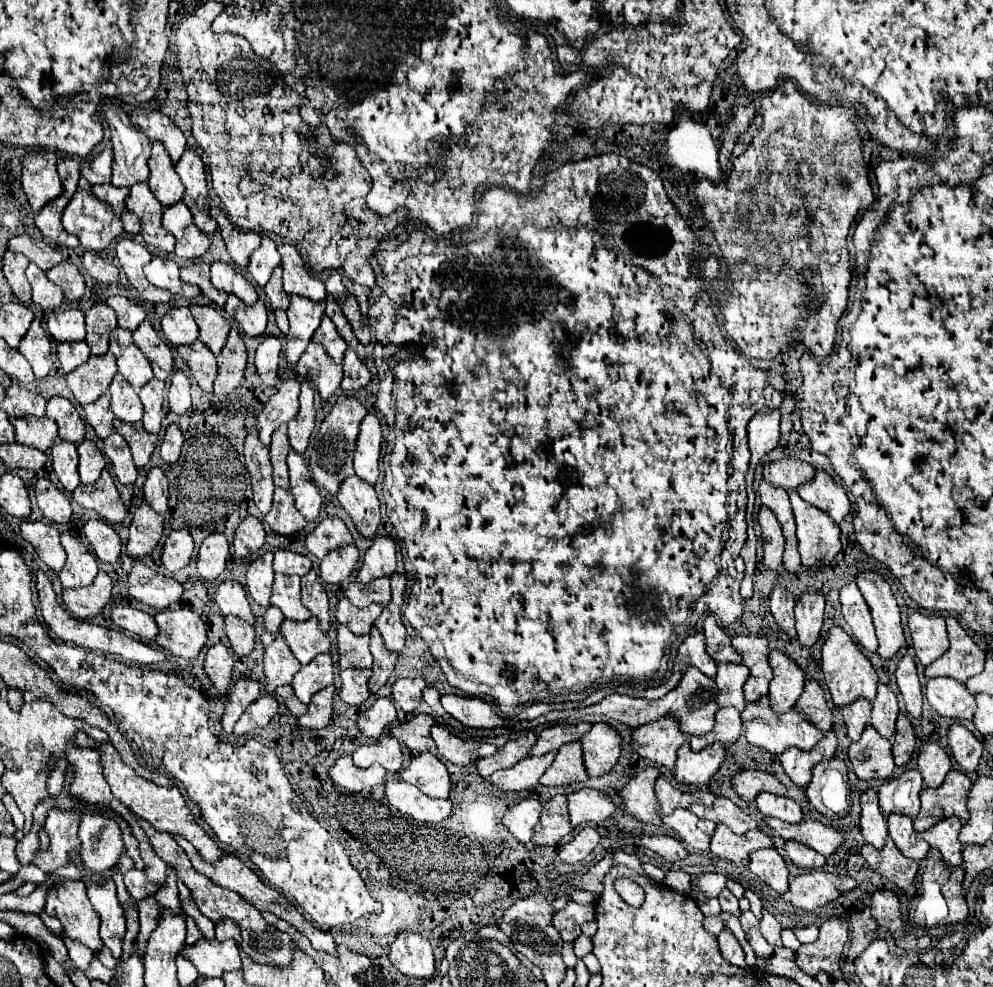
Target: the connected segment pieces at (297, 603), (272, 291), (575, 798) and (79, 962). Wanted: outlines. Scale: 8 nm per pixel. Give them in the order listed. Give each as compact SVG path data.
M275 574L271 604L277 606L285 614L285 618L305 622L311 616L311 612L301 604L299 582L301 578L287 578L285 574Z
M273 270L267 286L263 288L265 292L265 298L267 298L267 304L271 310L277 310L277 308L287 308L289 306L289 294L281 288L281 270Z
M583 788L567 794L567 810L569 810L571 826L577 828L587 822L607 820L613 814L615 804L603 792Z
M61 934L61 940L63 940L63 944L67 946L69 958L75 962L75 966L77 966L79 970L87 970L87 966L89 966L89 962L91 962L91 958L93 958L93 952L91 952L91 950L87 950L87 946L83 946L83 944L73 942L73 940L71 940L71 938L67 938L65 934Z

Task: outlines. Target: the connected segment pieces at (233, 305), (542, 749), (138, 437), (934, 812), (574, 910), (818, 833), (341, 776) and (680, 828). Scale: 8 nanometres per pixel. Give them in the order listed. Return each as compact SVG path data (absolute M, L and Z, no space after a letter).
M233 294L227 298L225 304L225 314L231 316L247 336L255 338L255 336L263 336L265 328L267 328L267 308L263 298L257 300L255 306L243 306L243 302L239 302L239 298L235 298Z
M557 724L557 726L547 726L539 732L537 736L537 742L535 746L531 748L529 754L533 756L543 756L551 750L557 750L559 746L567 744L567 742L575 742L581 738L583 732L587 732L591 728L591 724L573 724L573 726L567 726L567 724Z
M113 420L113 426L115 426L115 430L127 440L137 470L145 468L145 466L149 464L151 452L153 452L153 448L155 448L157 436L155 436L155 434L149 434L147 430L143 430L141 422L129 424L129 422L121 422L121 420Z
M949 770L945 782L939 788L925 788L921 792L921 812L917 820L913 820L915 832L921 834L947 816L955 816L965 822L969 788L971 788L971 780L959 770Z
M569 902L563 910L553 914L553 926L559 930L563 942L573 942L581 934L581 924L595 918L593 906Z
M763 818L767 822L767 826L771 830L777 832L777 836L783 840L783 842L799 842L799 844L805 844L809 848L813 848L815 852L823 854L825 858L831 856L831 852L835 848L839 848L839 844L843 842L843 834L831 826L823 826L819 824L817 820L803 820L799 826L791 826L783 820L777 820L777 818Z
M341 756L331 768L329 778L339 784L341 788L349 792L361 792L363 788L371 788L385 782L385 770L379 764L373 764L369 768L357 768L351 760L351 756Z
M677 808L669 816L661 816L661 822L669 826L681 838L681 842L687 842L691 848L697 850L707 850L707 838L711 838L715 830L713 822L695 818L695 814L683 808Z

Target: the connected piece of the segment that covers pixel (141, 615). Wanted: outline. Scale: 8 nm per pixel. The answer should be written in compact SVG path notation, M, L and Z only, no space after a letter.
M113 606L111 610L111 620L127 634L141 636L147 640L153 640L157 634L157 626L151 614L131 608L131 606Z

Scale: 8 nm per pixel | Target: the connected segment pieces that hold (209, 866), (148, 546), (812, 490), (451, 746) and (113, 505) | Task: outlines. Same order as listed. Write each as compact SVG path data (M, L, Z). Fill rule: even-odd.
M175 834L173 838L187 852L195 870L199 870L201 874L207 874L207 878L211 878L215 884L229 888L229 890L235 890L257 910L269 910L269 912L277 914L277 908L283 906L281 894L275 892L273 888L269 888L267 884L263 884L259 880L259 876L249 866L245 866L239 858L227 854L219 862L205 862L199 856L199 852L193 848L191 842L187 842L179 834Z
M145 502L135 510L129 526L129 538L125 544L125 554L131 558L143 558L149 554L163 534L163 516L155 514Z
M823 470L815 472L815 482L811 482L811 486L803 486L803 490L797 492L807 504L827 512L837 524L849 514L849 498L845 490Z
M433 726L431 738L437 744L439 756L443 756L445 760L449 760L457 766L467 766L478 758L492 755L497 751L497 748L489 743L478 743L473 742L473 740L457 738L443 726Z
M107 470L101 472L99 480L93 484L79 484L73 492L73 500L89 510L95 510L103 520L119 524L125 518L125 506Z

